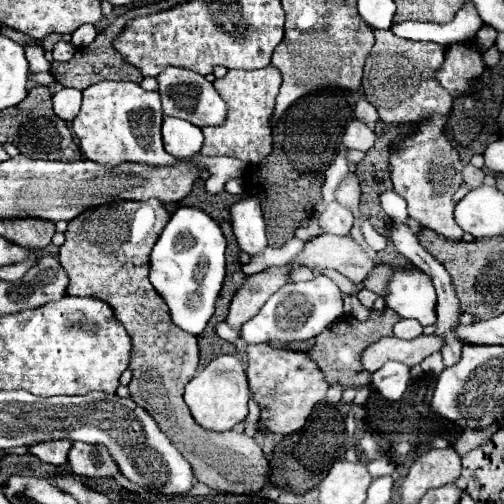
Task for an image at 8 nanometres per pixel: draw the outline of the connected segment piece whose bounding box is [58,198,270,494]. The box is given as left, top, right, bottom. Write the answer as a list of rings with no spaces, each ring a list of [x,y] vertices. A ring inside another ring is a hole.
[[[156,198],[144,200],[144,202],[116,200],[112,204],[88,208],[80,216],[70,220],[64,232],[66,242],[60,246],[60,252],[58,252],[58,260],[70,278],[68,294],[104,300],[116,312],[116,320],[124,324],[128,336],[132,338],[132,360],[128,366],[132,370],[132,380],[128,384],[130,398],[154,416],[158,426],[172,438],[176,448],[192,464],[196,478],[216,492],[258,494],[270,476],[270,468],[268,468],[268,460],[264,458],[262,448],[254,442],[254,438],[246,436],[242,430],[236,430],[236,428],[228,432],[204,430],[192,420],[190,410],[182,400],[184,386],[198,368],[198,340],[192,334],[186,334],[184,330],[180,330],[172,322],[168,306],[164,304],[164,298],[160,298],[160,294],[148,280],[150,252],[156,240],[160,238],[162,230],[166,228],[168,220],[170,220],[170,212]]]

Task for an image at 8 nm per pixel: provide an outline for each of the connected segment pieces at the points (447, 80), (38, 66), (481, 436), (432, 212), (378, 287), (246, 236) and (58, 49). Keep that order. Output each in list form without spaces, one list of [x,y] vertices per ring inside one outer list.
[[[470,40],[446,48],[446,58],[442,68],[436,72],[436,78],[456,98],[464,94],[470,86],[470,80],[480,76],[482,72],[484,62],[480,58],[480,52],[476,50],[476,44]]]
[[[26,46],[26,60],[30,64],[30,72],[48,72],[50,70],[50,62],[44,56],[42,46]]]
[[[488,426],[488,428],[482,428],[482,430],[470,430],[470,428],[464,430],[464,434],[456,442],[456,452],[460,456],[466,456],[472,448],[478,448],[480,444],[488,442],[494,432],[496,432],[496,426]]]
[[[432,116],[420,124],[418,134],[398,144],[398,148],[392,150],[390,156],[390,176],[396,194],[400,194],[408,202],[408,214],[412,220],[416,220],[422,228],[438,232],[446,240],[460,242],[464,232],[454,222],[456,202],[452,200],[452,196],[462,184],[460,170],[464,164],[460,162],[458,152],[454,152],[450,142],[442,134],[444,124],[446,116]]]
[[[378,264],[374,270],[372,270],[372,274],[362,282],[364,284],[364,288],[368,288],[368,290],[372,290],[374,294],[378,294],[378,296],[386,296],[386,286],[388,286],[388,278],[390,276],[394,276],[396,274],[396,268],[394,266],[390,266],[390,264]]]
[[[246,198],[236,202],[230,214],[232,214],[232,228],[240,248],[250,256],[260,256],[260,252],[268,248],[268,242],[258,198]]]
[[[58,40],[56,42],[56,46],[54,46],[54,50],[52,50],[52,56],[54,56],[54,60],[58,60],[58,62],[68,62],[72,56],[74,56],[74,46],[70,44],[70,42],[64,42],[64,40]]]

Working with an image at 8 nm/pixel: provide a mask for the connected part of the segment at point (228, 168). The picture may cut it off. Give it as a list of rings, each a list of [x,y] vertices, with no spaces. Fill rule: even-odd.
[[[196,154],[190,160],[198,160],[198,162],[204,162],[208,166],[210,178],[206,180],[206,192],[210,196],[216,196],[216,194],[222,192],[226,180],[240,178],[244,174],[244,168],[246,168],[246,164],[242,164],[236,158],[204,158],[202,154]]]

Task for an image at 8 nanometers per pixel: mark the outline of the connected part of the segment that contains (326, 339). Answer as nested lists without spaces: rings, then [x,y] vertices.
[[[386,308],[382,312],[372,310],[370,318],[364,322],[356,320],[354,316],[340,318],[338,322],[330,324],[322,334],[316,336],[316,344],[308,352],[308,356],[320,366],[320,370],[330,386],[340,384],[344,390],[352,388],[352,386],[368,386],[372,382],[372,374],[364,372],[364,368],[360,368],[360,354],[364,352],[364,348],[368,348],[376,340],[380,340],[384,336],[392,336],[392,326],[398,320],[400,320],[400,316],[396,312],[392,312],[390,308]]]

